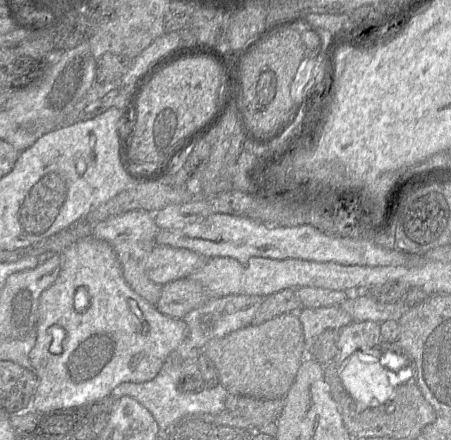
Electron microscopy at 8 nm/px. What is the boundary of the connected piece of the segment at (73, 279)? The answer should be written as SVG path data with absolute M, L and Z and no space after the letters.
M85 237L65 248L61 254L61 271L56 281L40 296L39 319L36 327L36 342L29 354L33 371L38 377L38 387L31 397L31 409L36 412L48 412L81 406L110 395L115 387L125 382L141 383L153 379L166 361L173 358L173 352L188 335L188 326L183 319L172 318L162 314L155 305L150 304L126 283L120 262L113 248L105 241L94 237Z

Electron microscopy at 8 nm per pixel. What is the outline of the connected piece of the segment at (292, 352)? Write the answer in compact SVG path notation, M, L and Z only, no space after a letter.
M297 312L285 313L211 340L201 352L212 360L217 370L218 382L229 394L267 400L285 397L301 363L308 357Z

